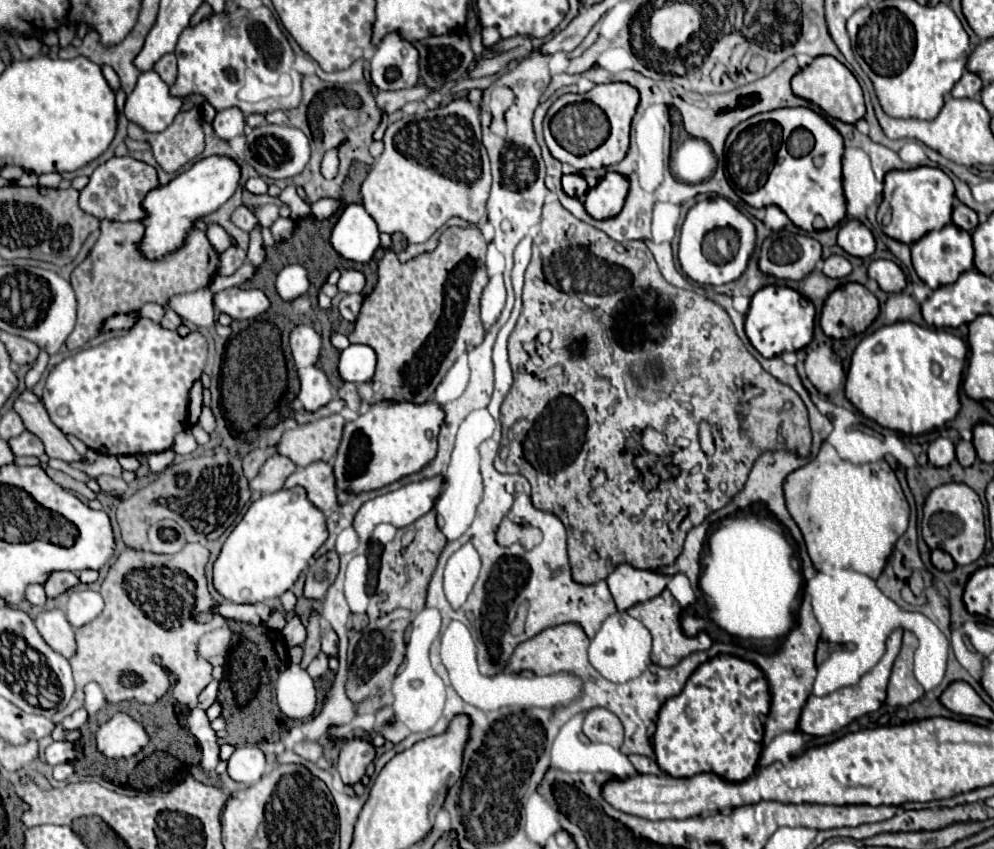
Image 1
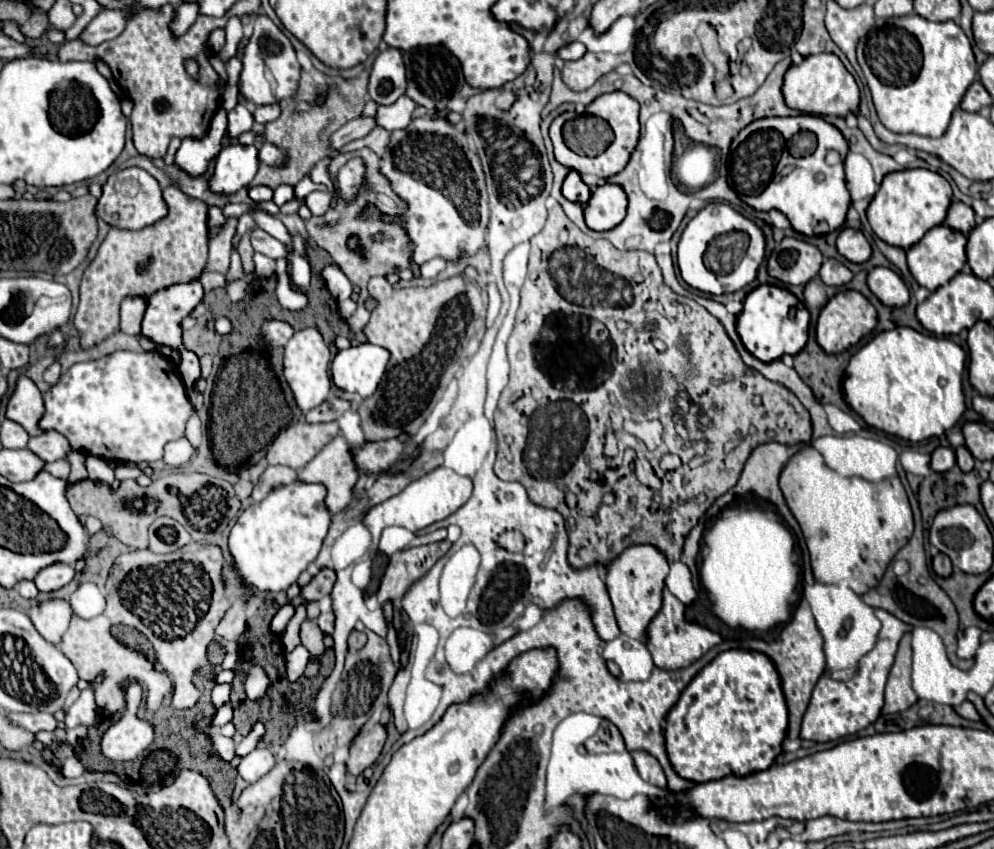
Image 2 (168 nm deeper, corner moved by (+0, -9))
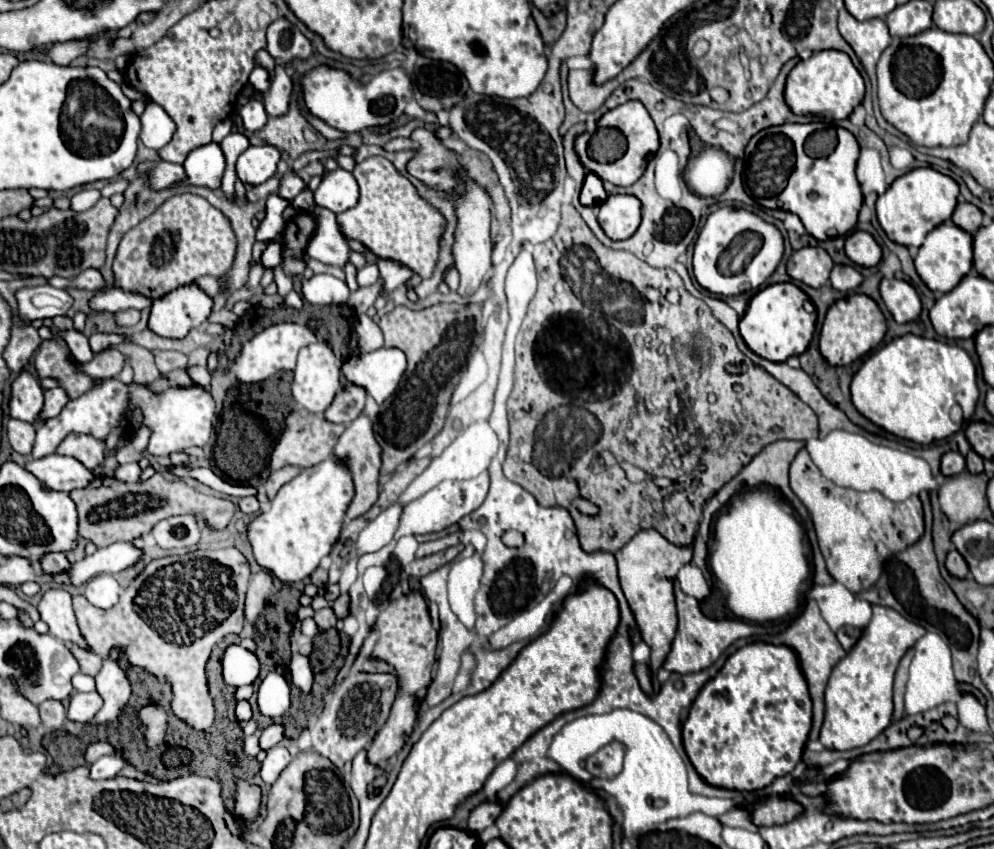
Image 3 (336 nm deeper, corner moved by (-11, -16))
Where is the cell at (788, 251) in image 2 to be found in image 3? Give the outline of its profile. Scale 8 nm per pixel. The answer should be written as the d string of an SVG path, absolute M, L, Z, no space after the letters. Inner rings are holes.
M800 248L790 256L786 264L790 278L812 288L820 288L828 282L832 266L834 262L824 248Z

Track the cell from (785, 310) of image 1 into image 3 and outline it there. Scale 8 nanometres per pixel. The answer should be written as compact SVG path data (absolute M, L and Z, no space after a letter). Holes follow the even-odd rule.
M778 282L758 290L740 318L740 334L748 348L772 362L784 362L790 356L802 354L812 340L816 324L816 312L804 310L806 298L808 296L792 282Z

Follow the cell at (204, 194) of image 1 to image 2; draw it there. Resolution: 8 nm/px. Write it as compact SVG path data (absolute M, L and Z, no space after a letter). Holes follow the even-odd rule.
M227 145L217 161L215 171L209 179L209 191L215 195L233 195L241 187L247 187L257 173L257 147L249 145Z

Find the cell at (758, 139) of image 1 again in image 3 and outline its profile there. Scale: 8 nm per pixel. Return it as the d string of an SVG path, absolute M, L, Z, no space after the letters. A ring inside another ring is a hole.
M788 122L780 126L770 126L752 136L752 140L746 146L744 160L748 194L764 208L780 208L798 214L808 234L812 234L818 240L826 240L828 230L832 228L838 232L838 236L850 232L856 226L858 212L862 206L862 192L854 172L860 146L848 130L836 130L838 144L828 156L810 158L804 150L806 140L814 132L824 128L828 128L828 124L822 122Z

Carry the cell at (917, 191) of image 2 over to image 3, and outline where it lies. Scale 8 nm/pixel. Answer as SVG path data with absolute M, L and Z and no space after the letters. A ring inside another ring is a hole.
M914 168L904 176L896 178L888 186L888 190L882 196L878 196L876 214L878 214L880 226L884 228L886 236L892 242L918 248L934 226L950 220L956 208L958 194L960 194L958 184L950 176L944 176L934 168Z

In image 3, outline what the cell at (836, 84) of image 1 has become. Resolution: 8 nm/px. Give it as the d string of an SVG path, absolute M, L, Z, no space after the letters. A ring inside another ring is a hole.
M820 50L808 60L800 60L786 78L786 104L798 116L824 116L828 122L844 120L864 98L864 80L850 56L840 50Z

